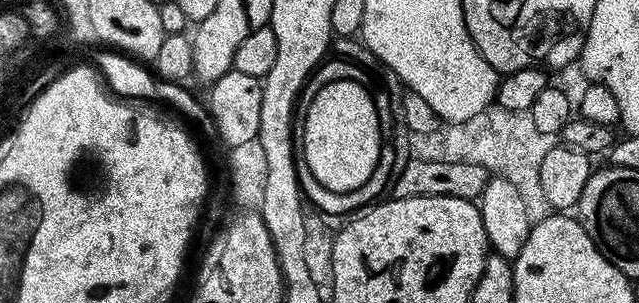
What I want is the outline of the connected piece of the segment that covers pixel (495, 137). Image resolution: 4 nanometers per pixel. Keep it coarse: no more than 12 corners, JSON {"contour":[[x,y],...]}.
{"contour":[[492,106],[410,135],[410,157],[481,164],[517,186],[534,226],[557,144],[528,111]]}

